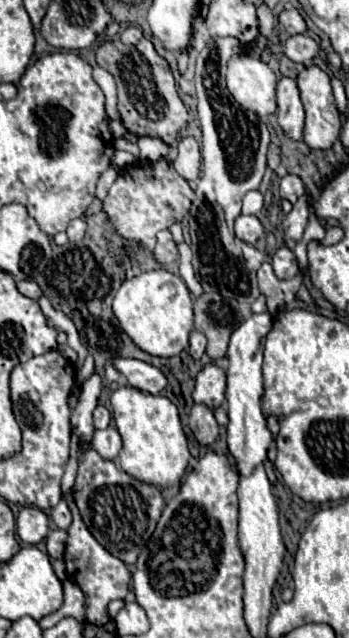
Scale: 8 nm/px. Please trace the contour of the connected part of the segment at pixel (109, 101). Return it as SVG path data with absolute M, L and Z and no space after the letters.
M96 66L94 68L94 80L96 84L102 88L102 92L106 94L106 114L110 120L120 120L120 114L116 110L116 84L114 78L108 70Z

